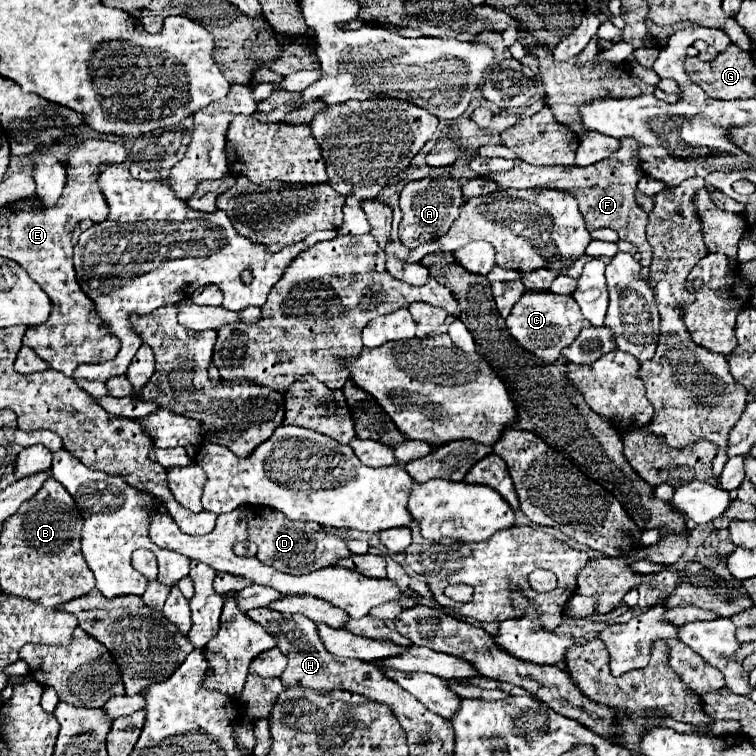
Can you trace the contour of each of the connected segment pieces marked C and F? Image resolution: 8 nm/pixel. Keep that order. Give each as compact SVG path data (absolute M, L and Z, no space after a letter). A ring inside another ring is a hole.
M525 292L505 322L507 330L523 348L547 362L557 360L559 352L579 336L583 326L587 326L587 320L583 320L573 296L559 296L551 292Z
M623 138L621 148L609 158L586 167L559 168L559 166L533 166L519 164L507 172L491 172L489 180L497 182L501 188L533 188L533 186L549 186L561 192L569 192L579 200L581 212L585 216L587 228L613 228L621 240L631 242L639 248L641 266L649 266L652 262L652 251L647 238L647 212L643 212L635 204L635 186L643 178L643 170L637 158L637 142L633 138ZM609 164L609 166L607 166Z

